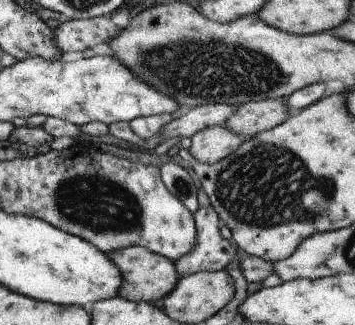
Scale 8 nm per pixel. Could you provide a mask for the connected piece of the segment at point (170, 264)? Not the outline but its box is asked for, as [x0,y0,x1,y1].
[106,246,180,304]

